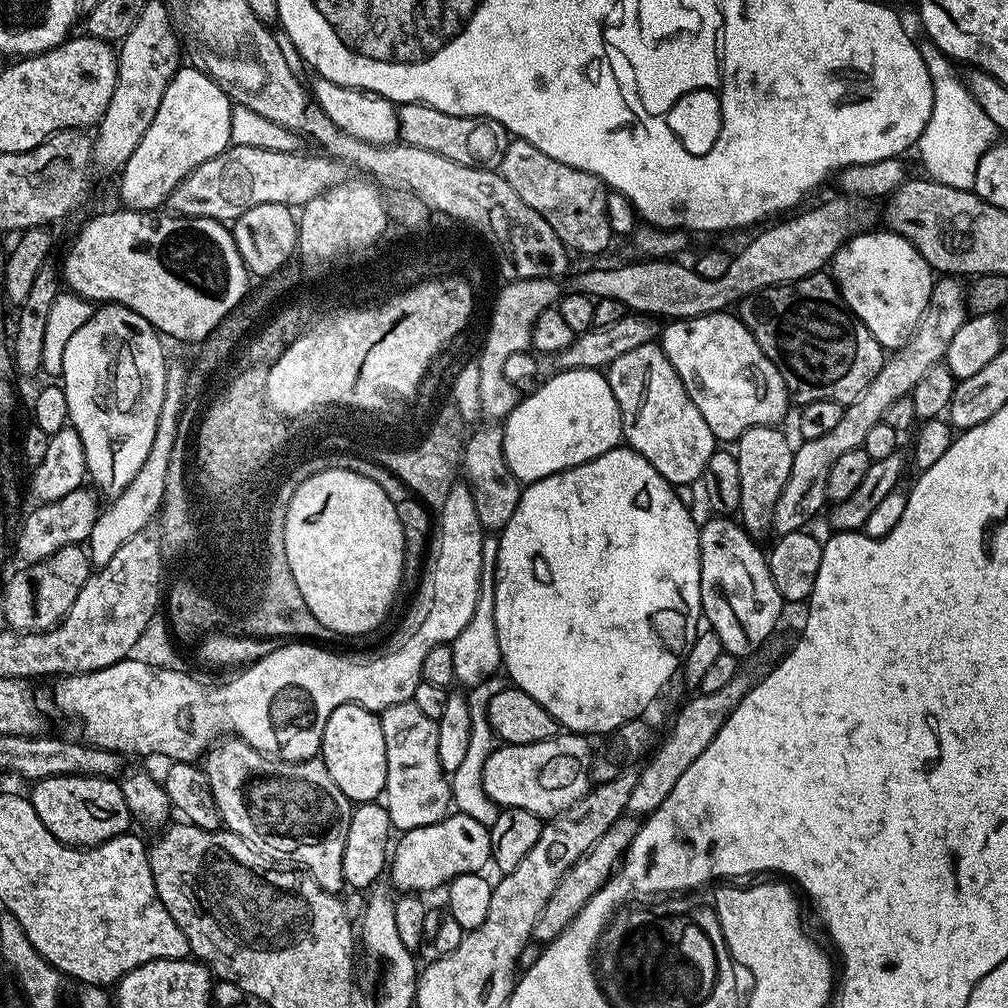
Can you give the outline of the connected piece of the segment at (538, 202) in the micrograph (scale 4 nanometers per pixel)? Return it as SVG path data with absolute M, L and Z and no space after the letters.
M515 138L509 139L506 154L502 158L498 171L506 178L506 182L510 182L514 194L518 194L518 198L522 198L526 206L530 206L530 210L538 210L538 214L542 214L542 218L550 222L554 234L558 234L564 247L573 253L585 252L588 256L596 256L599 252L606 251L608 243L614 240L610 222L606 218L609 189L594 174L586 170L578 170L574 166L566 166L566 162L558 162L558 158L550 158L550 154L542 154L542 150L538 150L538 146L534 146L529 140Z

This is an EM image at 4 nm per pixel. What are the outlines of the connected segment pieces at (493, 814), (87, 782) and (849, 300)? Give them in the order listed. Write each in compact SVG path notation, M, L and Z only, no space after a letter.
M501 675L492 676L486 682L480 683L478 686L469 689L466 699L468 702L468 709L471 714L471 732L469 749L466 750L465 761L458 766L458 770L452 772L449 777L449 784L451 786L451 794L453 805L459 812L467 814L482 822L483 825L492 827L497 821L497 814L500 811L499 805L493 803L488 799L485 793L485 788L482 786L482 770L485 768L486 758L498 746L498 741L491 726L488 722L488 706L490 700L494 698L502 689L506 687L505 679Z
M51 776L31 785L30 799L42 826L73 848L93 848L133 827L132 811L126 806L119 783L101 776Z
M873 230L863 232L861 236L853 236L847 245L839 248L832 257L830 275L835 280L844 303L865 324L870 334L874 334L880 347L885 350L901 348L912 337L916 323L926 310L934 283L934 269L928 265L926 258L918 254L918 250L905 236L887 230Z

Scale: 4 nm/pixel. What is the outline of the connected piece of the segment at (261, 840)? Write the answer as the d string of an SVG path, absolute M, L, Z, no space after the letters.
M224 738L208 749L202 767L218 806L221 825L227 831L236 832L270 859L309 872L322 890L337 894L345 891L342 854L346 850L346 834L350 830L354 804L342 794L342 790L338 790L338 786L334 786L334 778L330 778L330 770L326 770L323 759L277 760L254 750L254 746L245 740Z

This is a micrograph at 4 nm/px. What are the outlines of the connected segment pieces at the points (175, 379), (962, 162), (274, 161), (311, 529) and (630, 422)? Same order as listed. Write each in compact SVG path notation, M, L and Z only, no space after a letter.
M169 363L166 374L166 394L162 402L162 414L158 414L158 430L154 430L154 442L150 445L150 454L146 454L146 462L142 462L138 474L130 481L130 486L122 490L111 501L108 512L101 511L94 522L94 530L90 530L86 541L88 559L96 568L106 566L110 558L114 558L118 548L127 539L130 539L142 530L147 524L153 523L154 517L163 506L163 494L165 493L166 474L169 473L169 465L176 452L176 440L181 439L180 415L182 414L182 402L184 401L184 387L186 386L185 365Z
M927 38L921 39L919 46L926 62L926 70L932 79L932 113L930 122L926 122L918 141L920 160L931 179L946 186L971 190L978 162L982 154L986 154L988 147L996 143L998 130L994 122L986 118L986 110L978 106L972 93L968 91L967 83L961 77L960 80L956 77L956 72L952 69L955 67L948 57L943 56Z
M232 144L222 154L202 162L168 195L166 204L177 216L234 222L246 210L267 204L302 206L346 179L345 165L327 154L303 156L303 151L279 152Z
M322 470L293 487L286 500L284 540L290 574L294 574L310 614L335 635L337 632L340 636L364 636L374 631L387 618L396 591L405 583L402 522L398 522L396 500L388 497L381 484L379 479L371 480L354 470Z
M659 343L638 346L622 354L622 358L614 358L606 375L618 402L627 447L642 454L669 484L697 483L703 477L706 462L718 450L718 441L710 426L706 426L706 418L698 414L698 406L686 394L682 378L670 366L670 358L666 358Z

